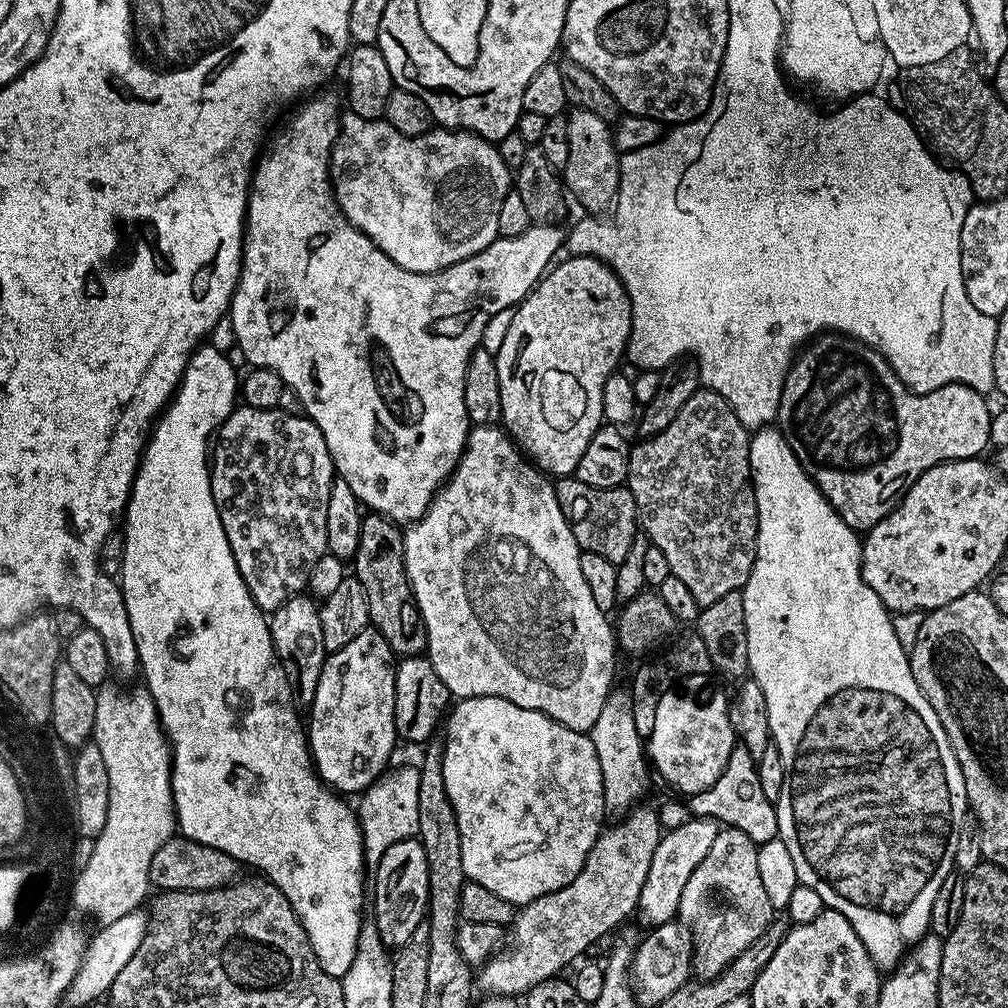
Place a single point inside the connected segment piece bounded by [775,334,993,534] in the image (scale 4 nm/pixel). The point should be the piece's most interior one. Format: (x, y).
(863, 437)

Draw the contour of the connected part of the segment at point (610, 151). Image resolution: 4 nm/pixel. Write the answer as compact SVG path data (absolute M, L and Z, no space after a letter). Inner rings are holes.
M573 107L567 113L570 154L562 170L562 180L571 199L581 204L588 214L604 214L616 203L619 192L619 164L621 153L616 151L612 141L613 129L610 124L588 109Z

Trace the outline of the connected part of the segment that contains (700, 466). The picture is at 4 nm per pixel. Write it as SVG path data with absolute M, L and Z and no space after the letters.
M701 387L700 391L686 401L686 406L678 410L678 418L666 426L657 436L650 436L641 439L641 444L633 443L628 454L628 478L626 487L632 491L632 497L636 503L638 513L638 524L646 533L651 547L662 550L666 554L666 562L670 562L672 575L678 577L687 588L690 594L701 606L710 602L718 602L725 594L738 592L743 589L745 582L750 578L752 567L756 561L756 543L758 542L758 530L760 529L760 519L758 518L758 506L756 505L756 495L752 485L752 471L750 470L750 454L748 453L748 442L750 439L749 429L738 420L735 410L728 404L722 394L712 392L706 387Z

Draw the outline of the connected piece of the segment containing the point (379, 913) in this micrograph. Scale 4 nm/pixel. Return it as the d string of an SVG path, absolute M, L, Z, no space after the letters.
M409 838L394 842L382 862L374 865L376 872L376 917L374 923L382 942L389 949L401 948L410 942L410 934L418 930L428 914L428 863L426 850L422 850L419 839Z

